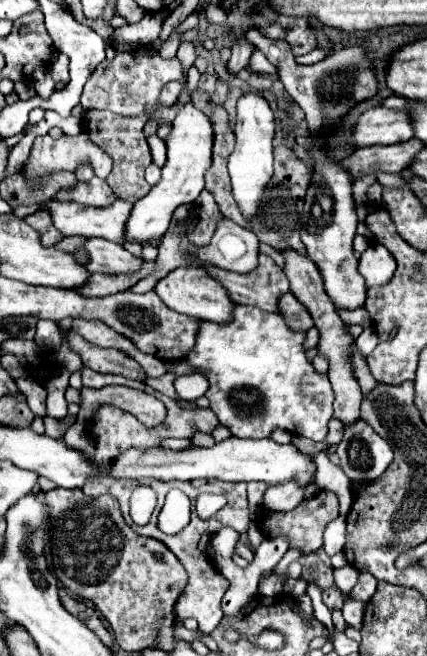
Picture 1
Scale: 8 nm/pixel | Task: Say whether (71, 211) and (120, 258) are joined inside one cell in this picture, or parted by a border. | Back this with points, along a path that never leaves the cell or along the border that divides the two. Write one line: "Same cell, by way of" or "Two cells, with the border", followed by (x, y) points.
Two cells, with the border (86, 239), (92, 237), (99, 237), (104, 238), (105, 240), (110, 240), (111, 242), (116, 242), (117, 244), (127, 246)

